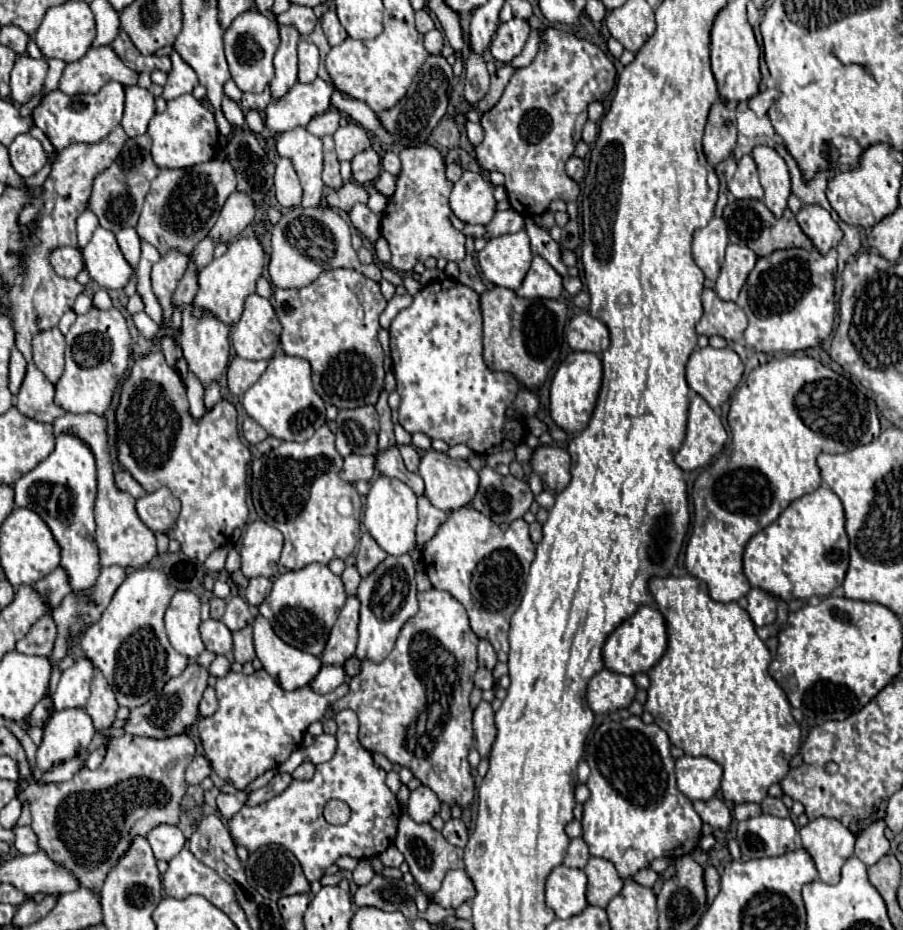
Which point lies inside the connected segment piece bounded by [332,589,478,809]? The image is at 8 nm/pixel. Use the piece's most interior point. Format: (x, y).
(413, 707)

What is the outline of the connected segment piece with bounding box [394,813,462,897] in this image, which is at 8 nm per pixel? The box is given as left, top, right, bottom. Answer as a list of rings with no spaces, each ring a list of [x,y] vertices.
[[[406,813],[400,817],[400,823],[398,823],[398,835],[394,839],[394,845],[400,849],[400,853],[404,855],[408,867],[410,867],[410,873],[414,875],[416,879],[416,885],[420,885],[426,895],[430,897],[432,893],[436,893],[436,889],[440,889],[442,885],[442,879],[446,875],[446,871],[452,869],[452,863],[448,859],[456,857],[456,859],[462,859],[462,849],[454,847],[454,845],[448,845],[448,841],[444,841],[442,833],[432,829],[430,823],[416,823],[412,821]]]

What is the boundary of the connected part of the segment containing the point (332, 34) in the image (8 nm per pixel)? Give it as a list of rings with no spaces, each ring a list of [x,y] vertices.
[[[332,9],[322,15],[322,29],[324,29],[324,35],[330,45],[340,45],[348,37],[348,33],[340,25],[340,21]]]

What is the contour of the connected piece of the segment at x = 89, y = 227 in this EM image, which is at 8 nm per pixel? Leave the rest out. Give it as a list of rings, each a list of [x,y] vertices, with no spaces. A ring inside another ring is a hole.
[[[84,209],[76,219],[76,231],[78,231],[78,245],[80,247],[84,247],[90,241],[96,227],[98,227],[98,217],[90,209]]]

